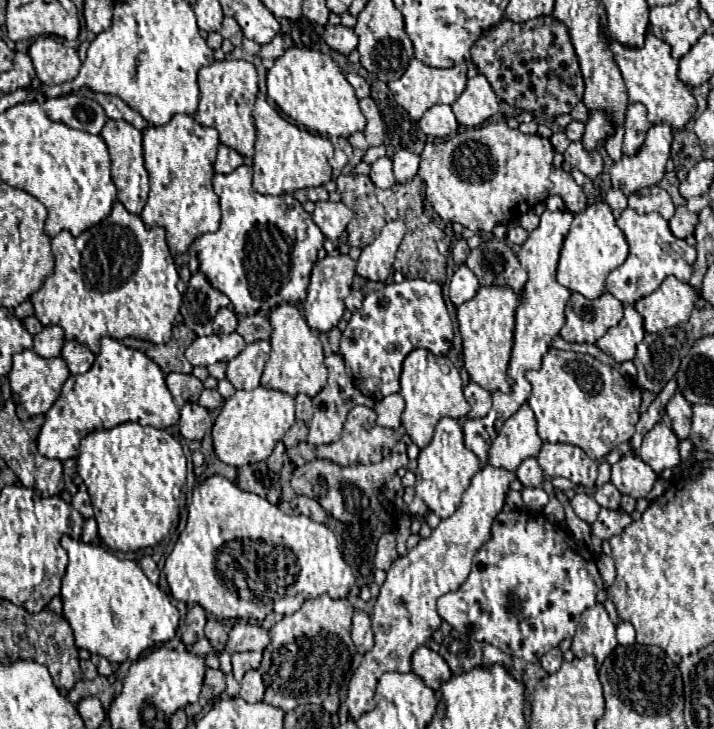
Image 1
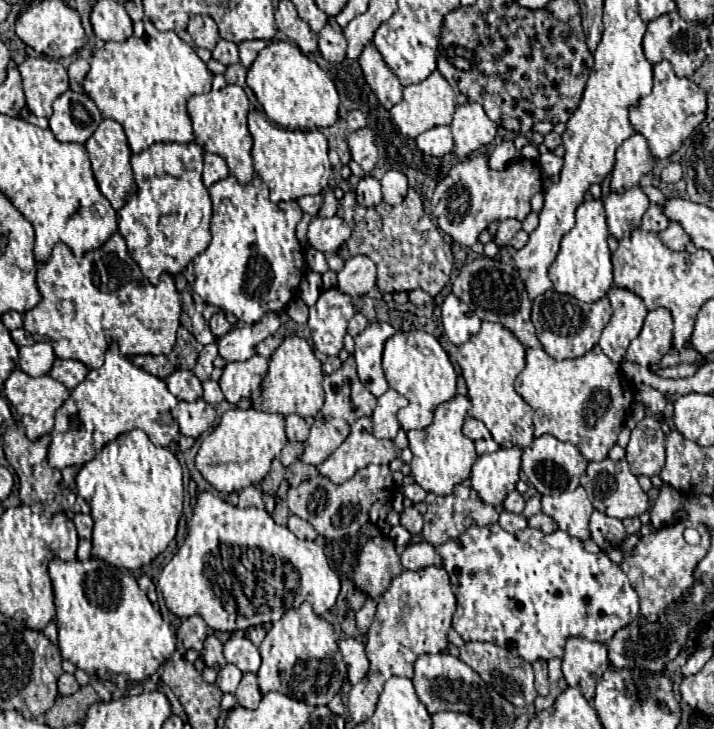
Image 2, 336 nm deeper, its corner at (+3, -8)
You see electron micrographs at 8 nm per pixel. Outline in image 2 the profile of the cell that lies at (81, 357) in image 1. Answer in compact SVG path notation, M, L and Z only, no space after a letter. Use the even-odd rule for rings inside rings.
M55 359L49 375L55 377L57 381L61 381L67 389L73 389L75 385L79 385L85 379L87 367L77 359Z

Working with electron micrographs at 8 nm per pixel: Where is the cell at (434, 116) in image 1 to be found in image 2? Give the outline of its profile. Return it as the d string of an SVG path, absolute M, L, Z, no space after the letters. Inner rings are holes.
M447 125L431 127L425 133L421 133L415 141L423 153L429 153L433 157L443 157L453 151L453 137L451 137L451 129Z

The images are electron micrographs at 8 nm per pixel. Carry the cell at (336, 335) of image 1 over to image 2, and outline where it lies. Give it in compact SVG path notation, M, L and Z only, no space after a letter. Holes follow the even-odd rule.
M315 350L315 356L319 359L319 361L321 361L323 372L325 374L331 374L342 365L342 361L339 357L330 357L317 350Z

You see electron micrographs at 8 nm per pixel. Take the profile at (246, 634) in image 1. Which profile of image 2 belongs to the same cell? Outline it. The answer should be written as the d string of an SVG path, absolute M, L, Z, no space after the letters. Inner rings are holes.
M233 635L227 643L225 643L225 659L233 665L237 665L243 673L249 671L257 671L261 665L261 655L259 649L251 643L251 639L247 635Z

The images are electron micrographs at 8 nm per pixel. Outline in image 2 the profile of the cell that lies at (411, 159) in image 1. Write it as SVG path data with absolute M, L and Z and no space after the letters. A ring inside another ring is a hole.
M391 169L383 175L381 187L383 187L383 199L391 205L399 205L405 199L407 189L409 189L407 177L401 171L395 171L395 169Z

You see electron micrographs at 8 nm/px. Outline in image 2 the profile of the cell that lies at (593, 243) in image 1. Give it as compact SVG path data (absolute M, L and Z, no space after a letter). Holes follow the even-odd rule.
M587 199L579 205L575 213L575 227L563 237L561 249L553 265L549 267L549 277L553 281L553 287L559 293L573 295L579 301L595 303L601 297L607 295L607 291L613 287L613 271L611 271L611 251L607 247L607 221L605 221L605 209L601 199Z

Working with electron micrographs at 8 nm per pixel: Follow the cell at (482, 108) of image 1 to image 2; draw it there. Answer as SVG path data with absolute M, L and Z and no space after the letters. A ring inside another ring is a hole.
M463 103L457 105L451 123L453 139L455 139L455 155L465 159L479 147L485 147L493 141L497 133L497 125L485 115L479 103Z

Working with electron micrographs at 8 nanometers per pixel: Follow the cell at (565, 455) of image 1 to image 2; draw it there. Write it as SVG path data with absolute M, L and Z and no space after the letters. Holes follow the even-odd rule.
M541 435L541 437L533 439L533 443L529 447L525 447L521 469L529 477L531 485L541 495L557 495L557 493L563 493L565 489L573 491L579 487L579 481L587 469L587 459L579 453L579 449L575 445L563 443L563 441L555 439L553 435Z

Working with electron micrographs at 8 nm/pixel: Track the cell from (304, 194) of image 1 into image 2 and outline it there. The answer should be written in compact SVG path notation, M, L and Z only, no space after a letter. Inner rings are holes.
M309 195L309 197L299 197L297 199L297 203L299 203L299 207L305 211L305 213L309 213L311 217L315 217L317 213L319 213L319 209L321 209L321 205L323 205L323 197L321 195Z

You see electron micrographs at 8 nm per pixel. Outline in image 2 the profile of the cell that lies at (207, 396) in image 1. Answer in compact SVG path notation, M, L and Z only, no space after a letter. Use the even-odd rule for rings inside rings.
M209 379L209 381L203 383L203 399L205 399L209 405L217 405L217 403L221 403L221 401L225 399L217 381L211 381L211 379Z

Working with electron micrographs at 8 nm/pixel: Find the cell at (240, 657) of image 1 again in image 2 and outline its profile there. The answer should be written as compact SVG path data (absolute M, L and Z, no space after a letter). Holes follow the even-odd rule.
M227 663L225 667L221 667L221 671L219 671L219 675L217 675L215 685L217 685L223 693L235 693L235 689L237 689L237 685L239 685L241 677L243 677L243 673L241 673L235 665Z

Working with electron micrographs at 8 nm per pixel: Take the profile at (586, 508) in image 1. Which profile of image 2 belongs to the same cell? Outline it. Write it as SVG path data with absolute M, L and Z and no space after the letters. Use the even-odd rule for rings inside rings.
M581 485L575 491L541 497L541 509L557 521L561 531L581 541L589 539L589 517L593 513L593 505Z

